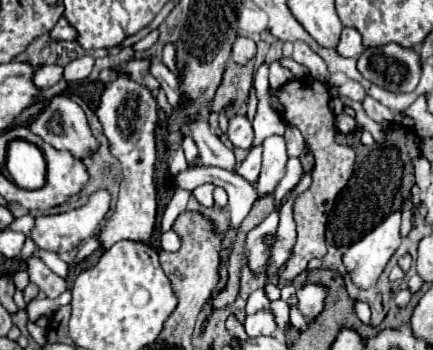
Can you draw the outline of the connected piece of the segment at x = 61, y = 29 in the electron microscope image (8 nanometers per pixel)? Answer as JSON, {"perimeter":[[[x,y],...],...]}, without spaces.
{"perimeter":[[[62,16],[60,20],[58,20],[58,24],[50,30],[50,36],[52,36],[52,40],[56,40],[56,42],[74,42],[76,38],[78,38],[78,32],[70,26],[70,22]]]}

